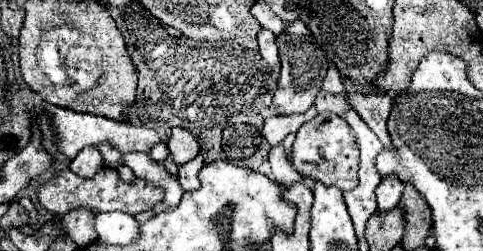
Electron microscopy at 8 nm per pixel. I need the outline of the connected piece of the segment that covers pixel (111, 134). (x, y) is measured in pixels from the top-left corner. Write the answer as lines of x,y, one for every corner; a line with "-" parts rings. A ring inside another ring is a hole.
49,105
47,107
51,119
53,119
53,129
57,133
57,147
59,151
63,151
69,159
75,159
77,153
85,147
85,145
103,145
109,143
111,147
115,147
119,153
131,153
131,151
145,151
149,153
153,145
157,145
161,141
161,137
147,127
133,127
125,121
115,121
115,119
107,119
101,115
89,115
89,113
77,113
71,109
63,109
63,107
55,107

